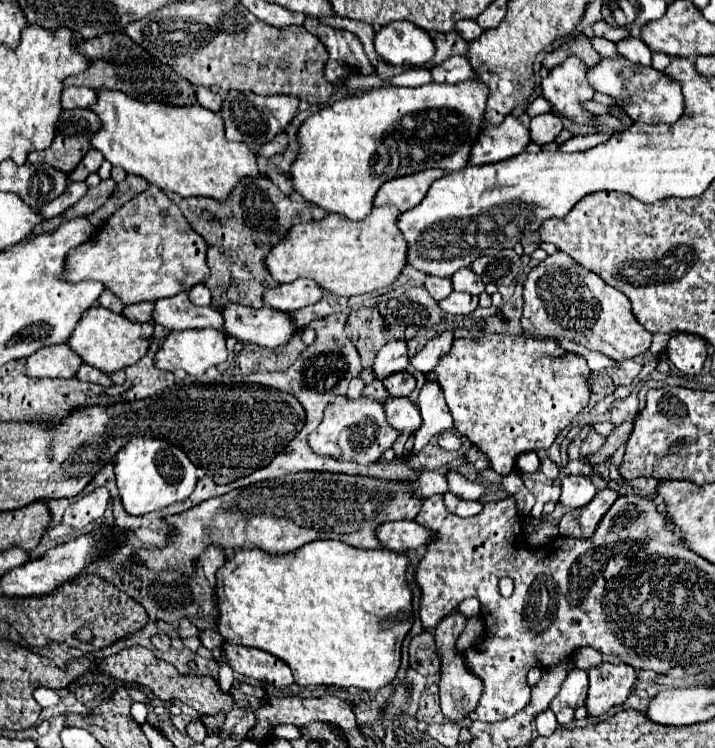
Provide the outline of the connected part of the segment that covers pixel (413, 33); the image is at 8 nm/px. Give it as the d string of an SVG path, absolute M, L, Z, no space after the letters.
M396 21L384 25L376 33L374 45L378 55L386 63L400 67L422 67L436 53L436 45L428 31L416 27L410 21Z

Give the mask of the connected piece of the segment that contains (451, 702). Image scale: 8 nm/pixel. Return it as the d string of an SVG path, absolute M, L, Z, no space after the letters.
M452 611L450 615L446 615L440 621L440 625L434 631L436 653L440 657L440 683L438 683L440 685L440 707L442 707L442 713L446 715L446 719L454 721L454 723L462 723L464 719L468 719L468 715L476 709L478 699L482 695L482 687L484 687L482 681L466 665L464 653L456 649L456 639L464 631L464 625L466 625L466 617Z

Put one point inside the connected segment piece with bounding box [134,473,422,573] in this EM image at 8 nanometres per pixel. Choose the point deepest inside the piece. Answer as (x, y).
(284, 514)

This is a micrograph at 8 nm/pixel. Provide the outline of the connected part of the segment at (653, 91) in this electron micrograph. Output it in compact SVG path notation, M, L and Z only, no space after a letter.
M624 57L602 59L600 65L590 67L588 81L596 91L614 97L632 121L674 123L684 113L684 95L678 81L670 79L668 75L664 75L664 71L658 71L654 67L632 65L632 61Z

